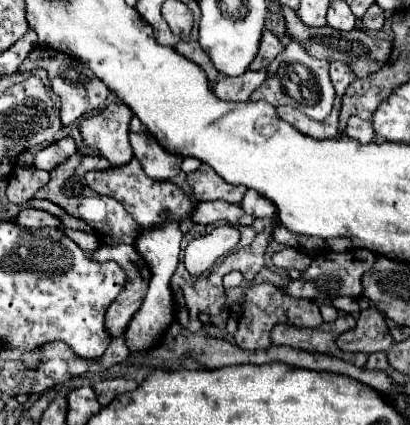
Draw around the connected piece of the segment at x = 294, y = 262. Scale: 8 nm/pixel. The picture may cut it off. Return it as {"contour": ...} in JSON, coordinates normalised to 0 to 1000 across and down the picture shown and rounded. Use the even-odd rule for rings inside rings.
{"contour":[[[695,581],[680,595],[661,600],[661,614],[671,628],[695,628],[695,633],[729,633],[744,638],[759,619],[759,600],[734,591],[734,586],[715,586],[715,581]]]}

